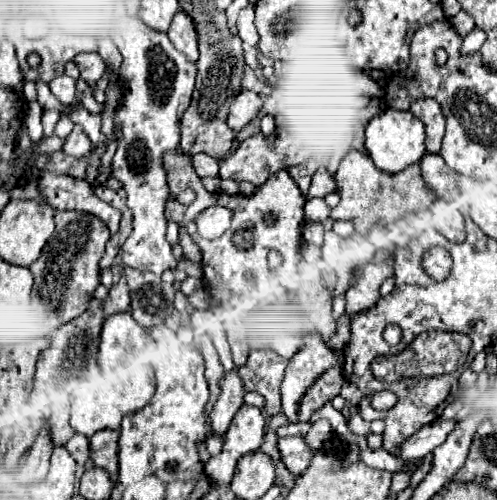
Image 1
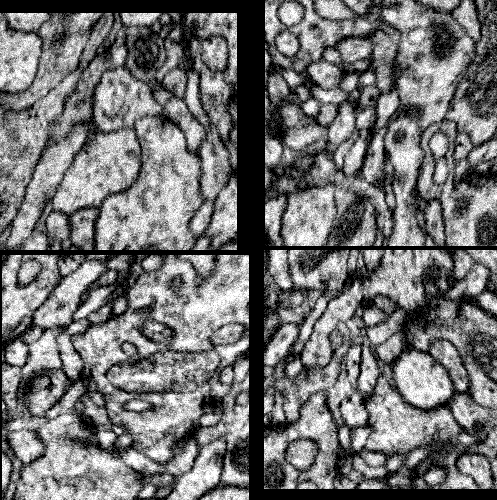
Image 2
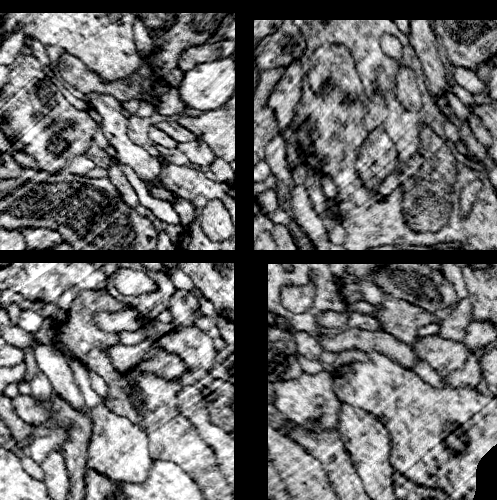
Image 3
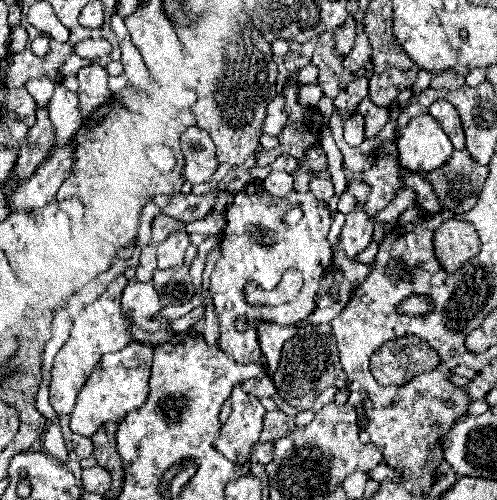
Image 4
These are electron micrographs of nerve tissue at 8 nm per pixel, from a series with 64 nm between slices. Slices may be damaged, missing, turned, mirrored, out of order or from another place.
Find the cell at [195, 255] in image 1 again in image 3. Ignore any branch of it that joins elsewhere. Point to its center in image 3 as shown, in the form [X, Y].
[186, 309]

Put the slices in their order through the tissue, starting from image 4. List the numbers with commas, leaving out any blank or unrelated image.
4, 3, 2, 1

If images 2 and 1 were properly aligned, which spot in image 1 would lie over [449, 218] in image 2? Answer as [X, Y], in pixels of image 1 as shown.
[203, 231]

